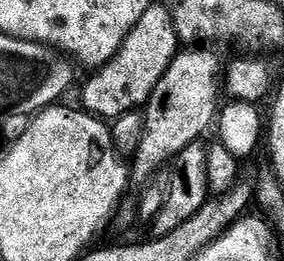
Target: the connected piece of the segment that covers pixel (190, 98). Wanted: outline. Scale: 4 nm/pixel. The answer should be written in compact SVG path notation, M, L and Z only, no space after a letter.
M188 47L176 54L166 75L154 87L148 104L143 110L144 130L136 145L136 158L131 158L130 173L140 183L148 183L160 168L167 166L191 141L199 141L208 128L213 128L221 108L222 65L212 47Z

